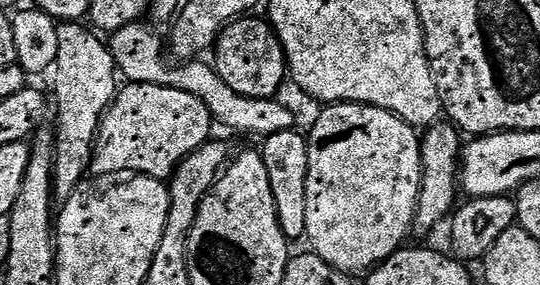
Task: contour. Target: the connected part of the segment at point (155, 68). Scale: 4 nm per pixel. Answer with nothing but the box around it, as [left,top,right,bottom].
[108,22,295,138]

